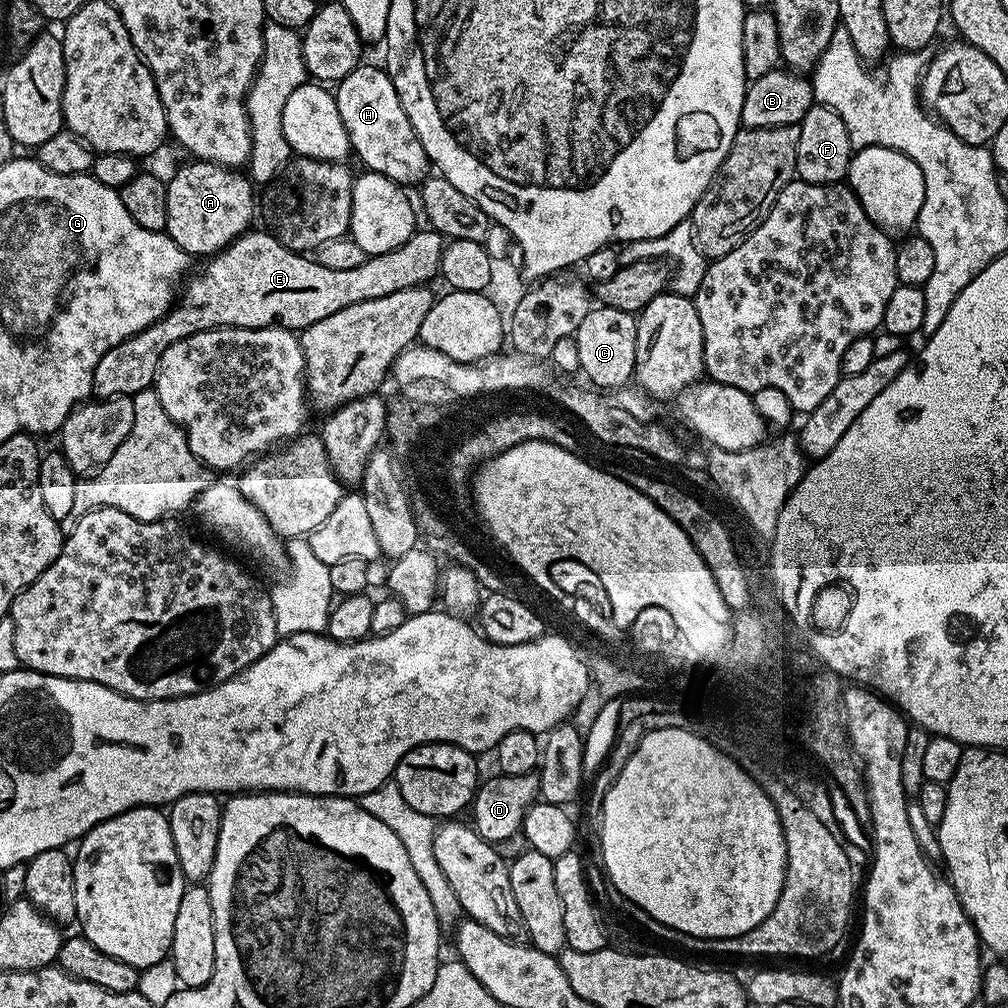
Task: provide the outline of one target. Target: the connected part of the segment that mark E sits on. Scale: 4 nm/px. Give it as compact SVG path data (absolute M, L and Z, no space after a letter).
M417 230L406 242L402 242L402 246L386 254L367 257L362 266L354 266L354 270L330 270L311 255L301 254L282 246L282 242L278 242L278 238L271 232L256 231L245 232L233 244L215 253L205 263L209 264L196 277L193 275L187 281L188 289L186 284L162 319L154 322L146 330L126 338L118 346L106 350L106 354L102 354L102 362L94 366L92 379L92 396L97 401L107 402L118 396L133 397L136 393L153 387L156 371L166 346L174 346L174 342L190 338L190 334L198 334L211 328L231 327L303 330L314 326L314 322L322 322L322 318L330 318L330 314L338 314L338 310L346 310L346 306L354 306L358 302L370 302L374 298L386 298L386 294L398 294L398 290L427 285L432 282L428 280L435 281L440 275L442 250L446 243L445 237L439 232Z

